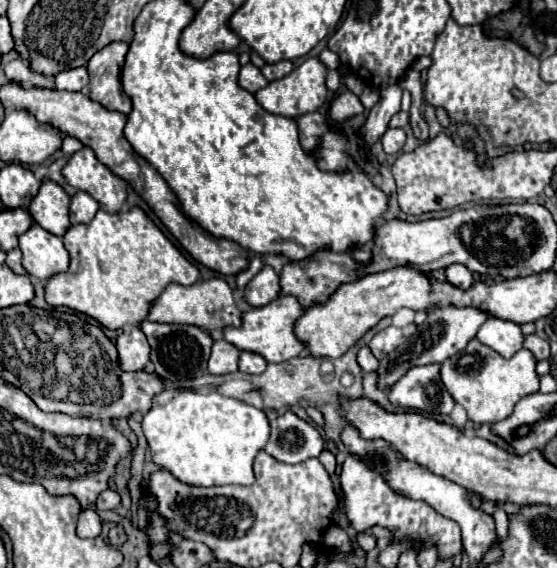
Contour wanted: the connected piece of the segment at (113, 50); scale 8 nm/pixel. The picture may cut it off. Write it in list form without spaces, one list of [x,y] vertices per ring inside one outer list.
[[[116,41],[100,49],[88,61],[90,83],[82,91],[92,101],[98,101],[102,107],[110,111],[120,111],[128,115],[132,111],[132,101],[120,89],[120,73],[124,67],[124,57],[128,53],[128,43]]]

